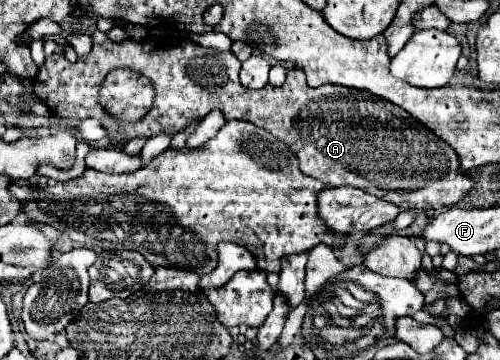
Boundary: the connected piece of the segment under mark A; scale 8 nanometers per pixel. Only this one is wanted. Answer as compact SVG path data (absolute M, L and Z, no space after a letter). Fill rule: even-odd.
M96 31L96 39L92 43L92 51L84 57L78 57L76 63L70 63L62 53L52 53L42 63L36 79L34 79L34 91L36 95L48 105L50 113L62 119L98 119L104 129L112 131L108 133L108 139L112 145L120 147L128 143L134 137L154 137L160 133L176 135L184 131L192 121L204 119L210 111L218 109L226 121L238 119L238 121L252 121L256 127L262 127L270 131L276 139L286 143L290 151L300 161L300 171L308 177L316 177L328 187L342 187L352 185L358 189L364 189L370 195L376 195L380 199L388 199L396 203L400 209L440 209L448 205L456 205L464 199L466 193L472 191L472 179L462 173L460 161L456 151L444 143L440 137L436 137L428 127L422 129L422 123L416 121L410 113L400 109L398 105L384 101L372 93L350 89L342 85L322 85L318 89L310 89L306 85L306 77L300 69L290 69L286 83L282 87L264 87L260 91L248 91L238 81L238 67L240 61L232 51L220 53L214 49L204 49L198 43L192 41L178 41L170 43L168 39L174 37L148 37L144 43L132 43L132 39L124 39L120 43L108 39L106 33ZM114 67L128 67L134 71L140 71L142 75L152 79L154 91L156 91L156 103L152 111L140 121L140 123L116 123L100 105L98 105L98 89L104 79L104 73L112 71Z

